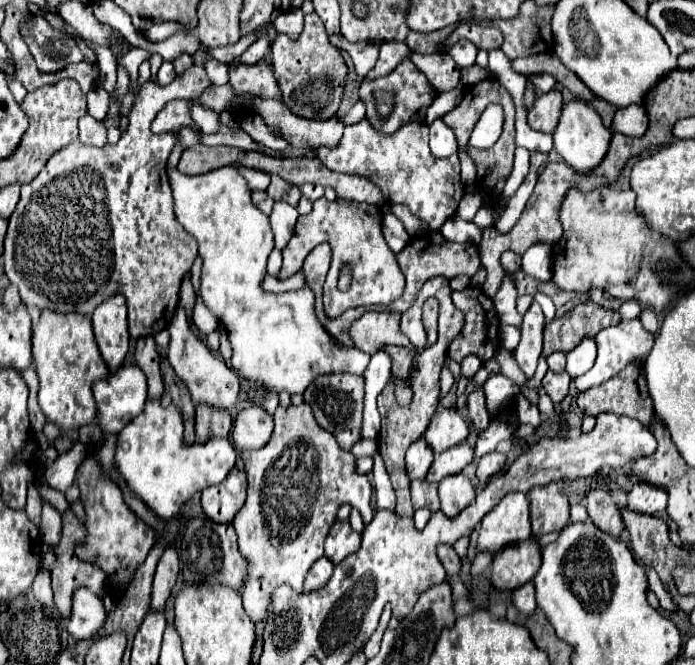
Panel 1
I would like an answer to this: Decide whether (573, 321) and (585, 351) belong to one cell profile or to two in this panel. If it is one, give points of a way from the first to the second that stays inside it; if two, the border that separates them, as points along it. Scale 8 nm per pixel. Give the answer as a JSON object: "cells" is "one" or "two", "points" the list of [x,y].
{"cells":"two","points":[[566,354],[569,351],[572,351],[579,344],[579,341],[581,341],[582,338],[585,338],[586,336],[594,337]]}

